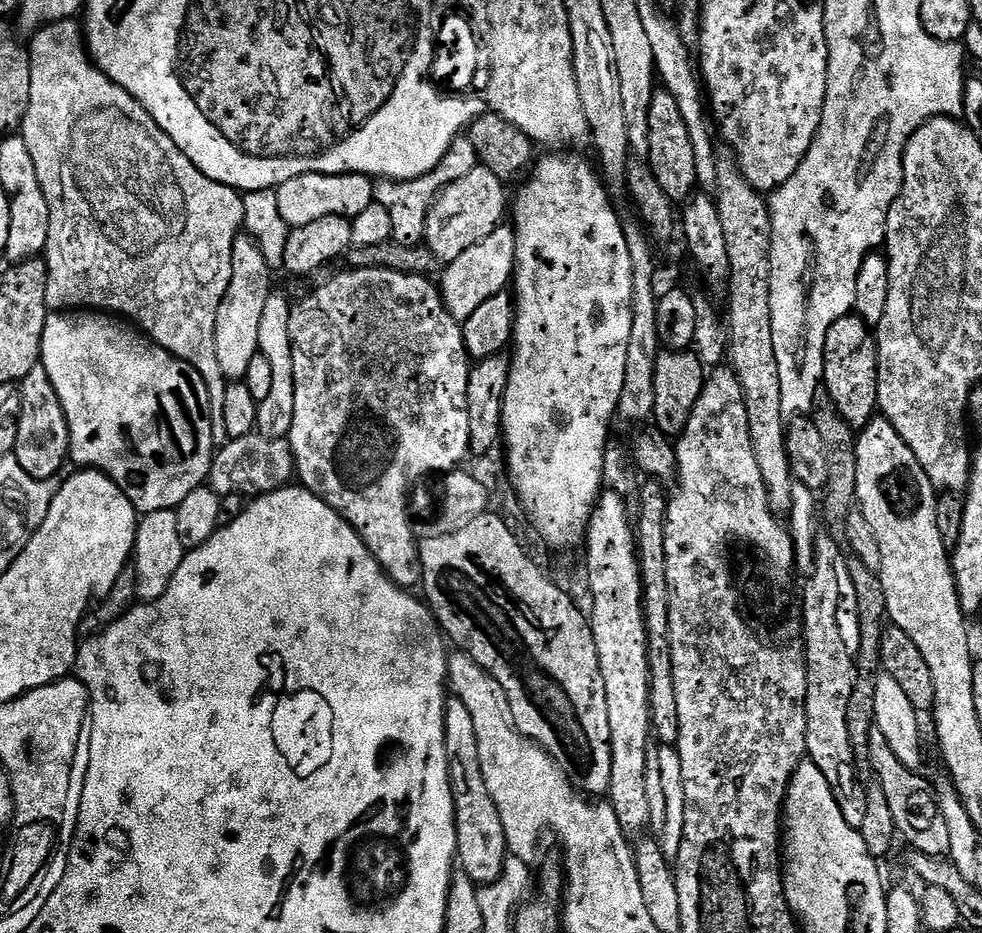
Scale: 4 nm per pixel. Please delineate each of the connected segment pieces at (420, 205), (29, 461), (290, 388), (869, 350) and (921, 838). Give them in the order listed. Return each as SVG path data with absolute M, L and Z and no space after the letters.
M461 134L453 140L450 150L446 150L442 162L438 162L438 166L434 166L434 170L430 170L430 174L422 174L413 180L377 179L372 185L372 195L375 203L386 206L386 214L390 214L391 240L402 246L414 246L421 243L424 227L428 221L428 211L432 209L432 204L436 201L437 196L446 186L458 182L458 178L470 174L470 170L474 170L477 166L474 146L468 141L467 135Z
M44 365L34 366L26 378L21 380L20 390L20 417L18 418L18 442L16 443L15 458L18 466L30 474L30 478L50 480L59 477L60 467L64 460L69 459L68 423L66 414L62 410L62 402L58 402L58 390L54 390L54 382L50 382L50 374L46 374Z
M269 294L262 306L262 318L258 322L259 355L266 358L272 377L264 400L256 409L256 427L259 435L269 436L271 440L287 437L290 422L294 416L294 364L290 346L290 318L293 305L284 296Z
M855 314L838 318L826 330L822 388L828 391L827 399L837 414L854 430L864 428L877 415L876 337L873 329Z
M875 726L870 730L868 739L870 754L867 767L872 768L875 783L882 786L882 794L886 794L886 806L890 806L890 814L894 814L894 826L901 841L905 840L913 852L930 854L931 856L948 856L950 850L950 830L946 826L946 818L942 818L940 804L936 801L933 789L919 775L917 769L902 766L890 750L890 742L886 742L882 730Z

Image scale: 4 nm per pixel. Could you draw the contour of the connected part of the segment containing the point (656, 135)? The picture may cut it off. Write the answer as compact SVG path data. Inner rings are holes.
M653 91L646 126L648 127L648 155L646 157L648 169L654 174L654 178L658 178L658 186L662 186L666 198L670 198L673 205L683 205L698 186L694 144L690 142L690 132L686 130L686 124L682 122L682 112L678 110L678 102L669 92Z

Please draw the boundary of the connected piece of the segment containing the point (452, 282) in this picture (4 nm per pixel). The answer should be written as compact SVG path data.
M501 226L496 228L486 238L470 250L462 250L458 258L447 261L444 273L439 273L438 287L440 289L440 298L444 301L446 310L458 321L470 318L474 310L486 298L492 298L494 294L503 291L509 287L516 269L516 233L511 227Z

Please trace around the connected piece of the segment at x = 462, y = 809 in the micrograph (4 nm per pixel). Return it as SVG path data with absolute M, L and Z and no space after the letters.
M455 698L444 701L444 753L448 759L448 781L456 815L456 860L477 886L491 886L502 872L505 856L509 855L508 843L502 830L502 820L498 818L498 808L490 798L490 790L486 790L486 782L482 782L482 766L478 766L478 738L474 738L470 710L466 710L466 706Z

